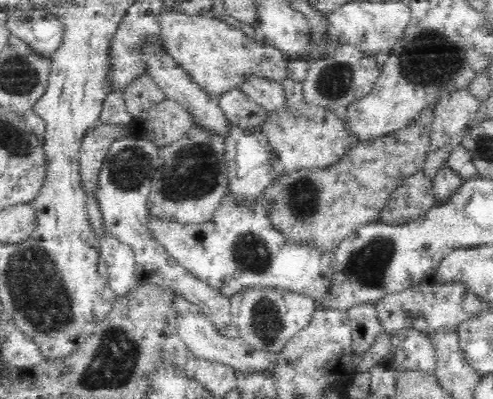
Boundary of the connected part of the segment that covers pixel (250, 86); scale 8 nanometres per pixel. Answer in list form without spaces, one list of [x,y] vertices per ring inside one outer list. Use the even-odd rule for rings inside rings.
[[[249,75],[243,79],[240,89],[255,103],[263,106],[265,113],[284,108],[285,91],[279,81],[261,75]]]

